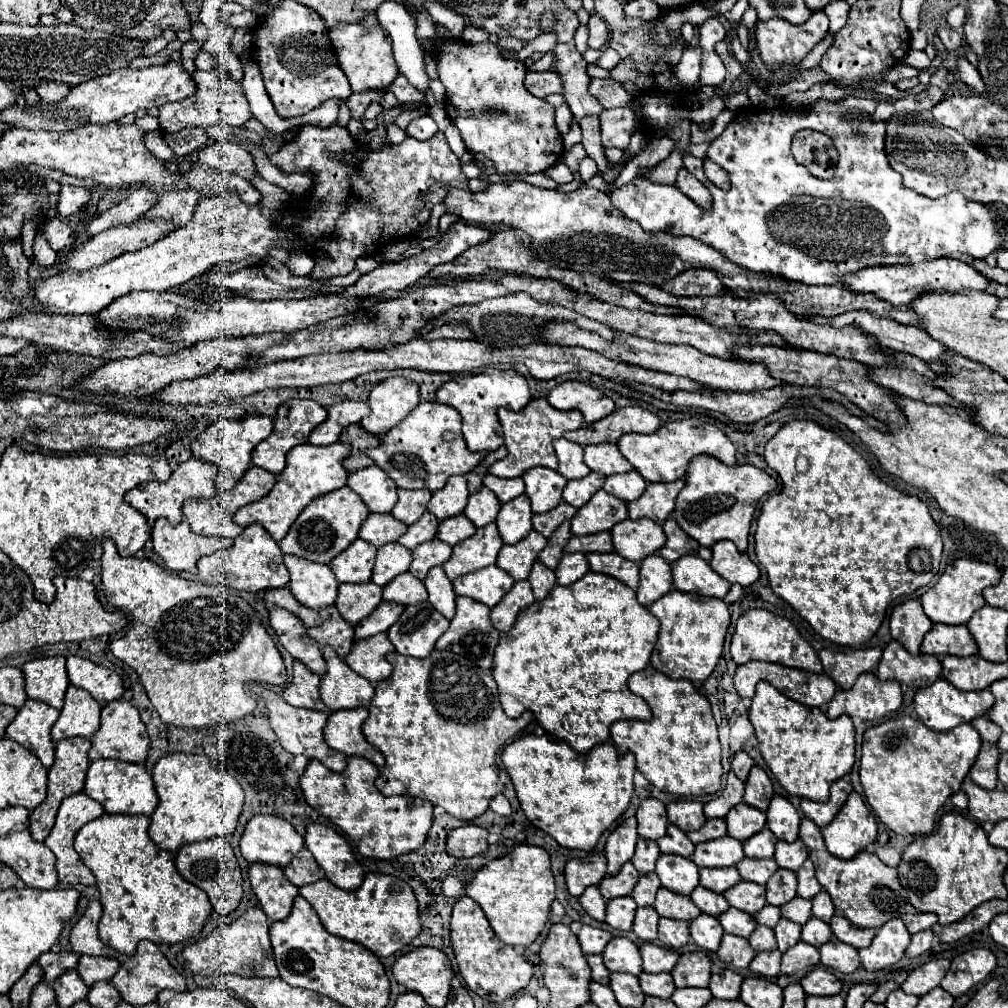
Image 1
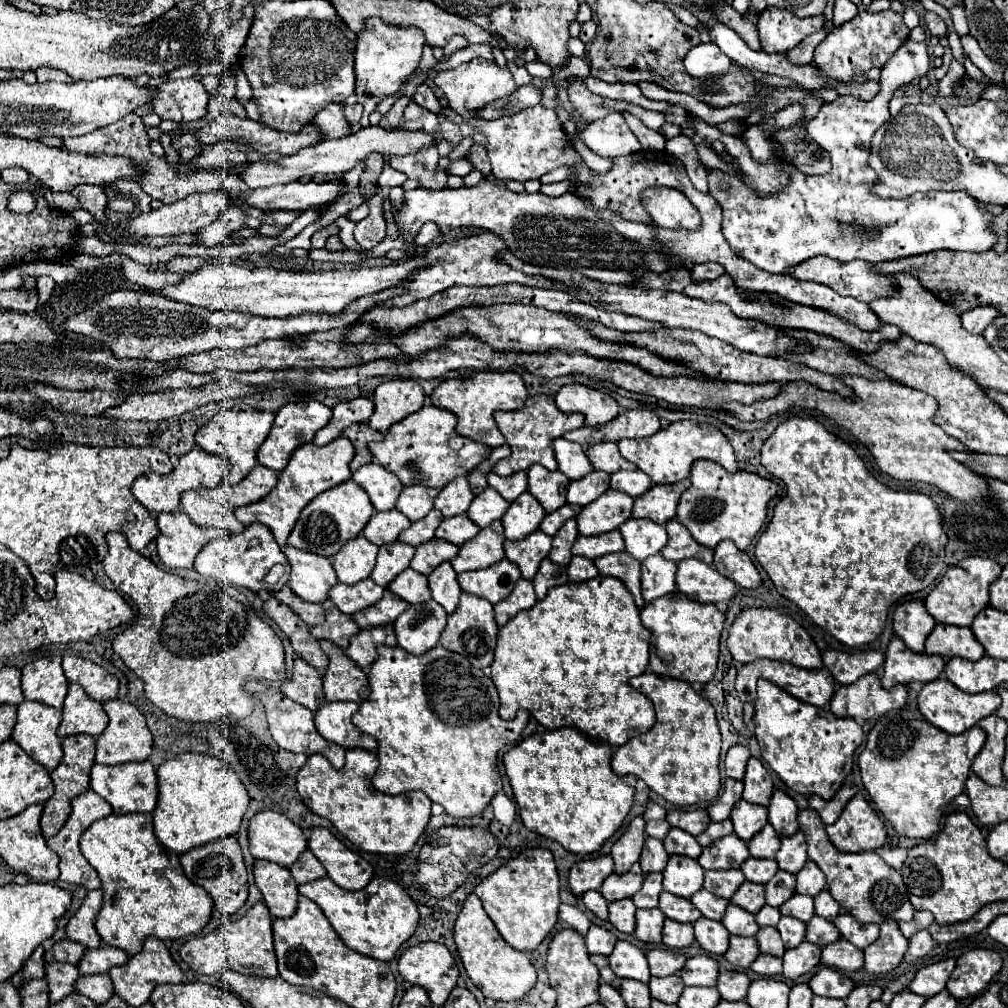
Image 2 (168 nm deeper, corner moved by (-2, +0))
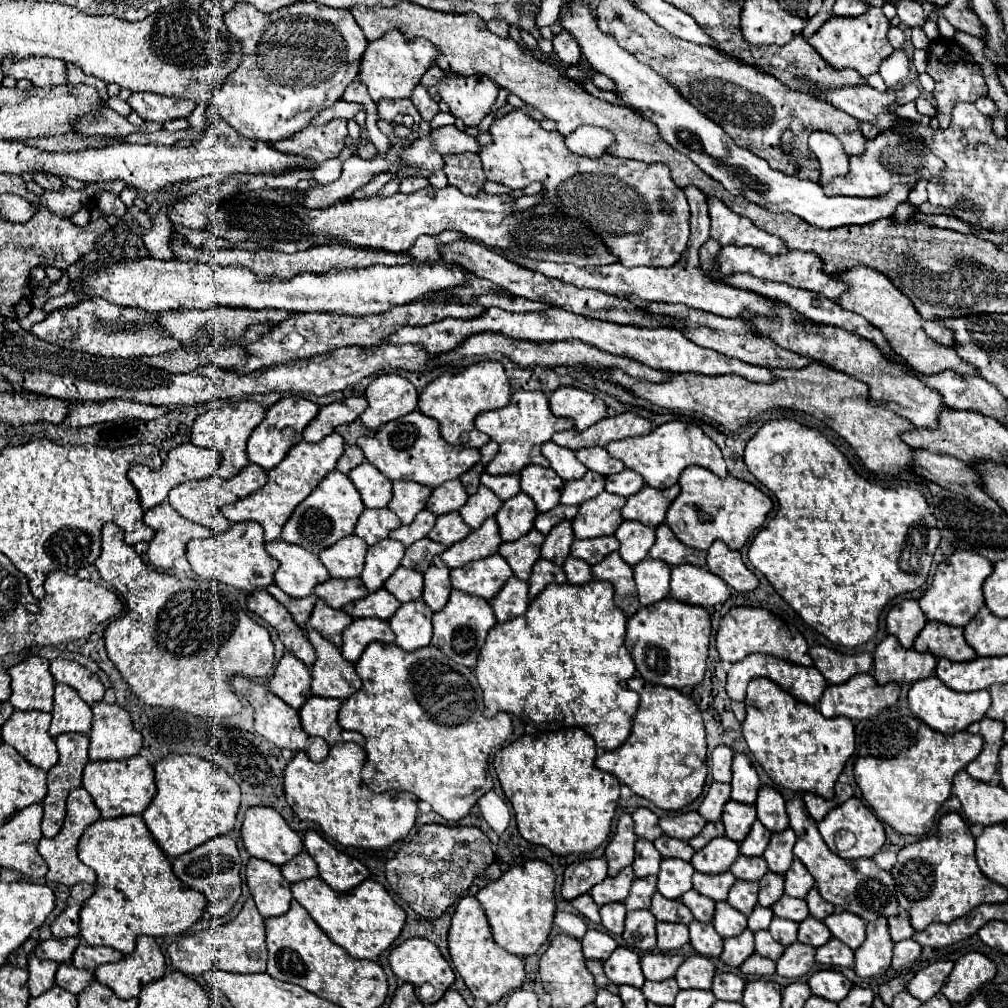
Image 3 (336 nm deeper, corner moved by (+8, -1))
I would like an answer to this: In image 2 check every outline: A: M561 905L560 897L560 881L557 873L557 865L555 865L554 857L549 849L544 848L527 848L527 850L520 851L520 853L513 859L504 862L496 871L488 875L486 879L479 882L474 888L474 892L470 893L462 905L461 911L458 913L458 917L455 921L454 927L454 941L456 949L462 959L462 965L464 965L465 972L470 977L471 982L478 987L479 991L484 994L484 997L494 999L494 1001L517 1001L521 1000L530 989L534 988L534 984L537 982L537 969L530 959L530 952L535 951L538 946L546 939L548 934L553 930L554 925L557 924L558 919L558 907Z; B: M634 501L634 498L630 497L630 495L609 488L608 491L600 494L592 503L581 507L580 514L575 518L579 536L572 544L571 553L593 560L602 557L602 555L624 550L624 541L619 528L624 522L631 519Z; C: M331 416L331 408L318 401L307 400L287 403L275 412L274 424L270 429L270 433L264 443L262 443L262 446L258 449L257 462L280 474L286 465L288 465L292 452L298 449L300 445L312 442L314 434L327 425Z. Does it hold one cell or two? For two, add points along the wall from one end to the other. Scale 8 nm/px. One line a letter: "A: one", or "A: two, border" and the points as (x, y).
A: two, border (473, 893), (482, 903), (485, 913), (499, 934), (517, 950), (529, 953)
B: two, border (618, 530), (609, 530), (589, 536), (579, 535)
C: one

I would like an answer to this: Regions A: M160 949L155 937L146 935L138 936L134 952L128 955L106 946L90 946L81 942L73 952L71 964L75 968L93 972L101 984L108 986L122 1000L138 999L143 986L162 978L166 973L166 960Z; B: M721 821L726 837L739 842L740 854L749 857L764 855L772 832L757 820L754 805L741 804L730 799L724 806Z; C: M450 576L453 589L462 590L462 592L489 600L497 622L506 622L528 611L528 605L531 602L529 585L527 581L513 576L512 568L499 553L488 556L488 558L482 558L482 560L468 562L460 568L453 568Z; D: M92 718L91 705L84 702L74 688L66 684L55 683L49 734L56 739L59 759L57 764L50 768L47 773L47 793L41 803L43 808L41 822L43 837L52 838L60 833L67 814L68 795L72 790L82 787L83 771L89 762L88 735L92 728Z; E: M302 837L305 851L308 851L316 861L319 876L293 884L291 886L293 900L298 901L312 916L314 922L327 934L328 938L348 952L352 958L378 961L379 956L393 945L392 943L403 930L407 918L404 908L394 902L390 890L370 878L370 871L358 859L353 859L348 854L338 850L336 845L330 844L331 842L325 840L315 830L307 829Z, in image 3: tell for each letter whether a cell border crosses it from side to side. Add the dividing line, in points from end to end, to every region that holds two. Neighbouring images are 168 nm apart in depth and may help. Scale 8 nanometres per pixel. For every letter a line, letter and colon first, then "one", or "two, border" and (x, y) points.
A: two, border (123, 955), (117, 961), (102, 963), (94, 973)
B: two, border (756, 818), (749, 830), (741, 842)
C: two, border (512, 574), (501, 588), (489, 601)
D: two, border (87, 736), (79, 732), (66, 732), (54, 738)
E: two, border (318, 876), (339, 892), (347, 891), (364, 879), (369, 878)

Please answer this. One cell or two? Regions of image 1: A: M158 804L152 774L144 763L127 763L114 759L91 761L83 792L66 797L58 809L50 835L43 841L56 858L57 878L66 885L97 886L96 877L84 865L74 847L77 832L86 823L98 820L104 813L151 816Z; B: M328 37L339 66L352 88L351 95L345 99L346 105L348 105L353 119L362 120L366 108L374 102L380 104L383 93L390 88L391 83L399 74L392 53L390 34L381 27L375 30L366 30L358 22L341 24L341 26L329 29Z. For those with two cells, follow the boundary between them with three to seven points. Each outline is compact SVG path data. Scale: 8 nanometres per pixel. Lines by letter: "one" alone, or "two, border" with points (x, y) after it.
A: two, border (82, 792), (93, 798), (105, 811)
B: two, border (352, 92), (359, 92), (361, 90), (380, 90), (383, 92)

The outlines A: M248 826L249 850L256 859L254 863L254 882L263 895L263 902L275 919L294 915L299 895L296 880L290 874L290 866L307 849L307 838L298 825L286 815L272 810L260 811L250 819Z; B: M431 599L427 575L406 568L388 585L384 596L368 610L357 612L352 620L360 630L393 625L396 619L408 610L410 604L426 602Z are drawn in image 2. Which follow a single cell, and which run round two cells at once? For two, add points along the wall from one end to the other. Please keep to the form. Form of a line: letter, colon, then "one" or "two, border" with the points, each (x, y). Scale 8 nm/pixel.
A: two, border (256, 860), (271, 860), (288, 868)
B: two, border (387, 587), (398, 597), (410, 603)

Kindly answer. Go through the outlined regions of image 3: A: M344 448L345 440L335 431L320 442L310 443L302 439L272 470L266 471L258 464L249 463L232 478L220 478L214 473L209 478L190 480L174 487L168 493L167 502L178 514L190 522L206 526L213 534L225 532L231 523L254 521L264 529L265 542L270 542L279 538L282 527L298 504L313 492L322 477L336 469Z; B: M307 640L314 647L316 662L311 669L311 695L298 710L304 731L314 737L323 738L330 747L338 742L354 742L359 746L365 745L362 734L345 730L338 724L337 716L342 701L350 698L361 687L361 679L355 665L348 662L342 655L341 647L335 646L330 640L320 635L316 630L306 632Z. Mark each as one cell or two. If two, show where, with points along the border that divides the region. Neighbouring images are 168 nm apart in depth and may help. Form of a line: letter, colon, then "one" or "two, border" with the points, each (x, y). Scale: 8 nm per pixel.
A: two, border (267, 471), (267, 480), (263, 485), (248, 495), (228, 503), (221, 510), (230, 523)
B: two, border (311, 695), (337, 697), (341, 701)

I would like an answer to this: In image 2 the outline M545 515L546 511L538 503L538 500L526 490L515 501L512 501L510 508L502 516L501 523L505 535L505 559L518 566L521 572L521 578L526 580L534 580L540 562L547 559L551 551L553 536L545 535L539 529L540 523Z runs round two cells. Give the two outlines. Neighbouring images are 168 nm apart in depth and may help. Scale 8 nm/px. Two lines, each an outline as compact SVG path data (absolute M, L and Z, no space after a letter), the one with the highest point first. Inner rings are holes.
M528 490L512 501L510 508L502 516L505 540L521 541L537 531L546 515L544 508Z
M539 528L537 531L530 533L524 540L505 540L505 559L518 566L521 578L534 580L540 562L547 559L548 554L550 554L552 540L553 536L545 535Z

